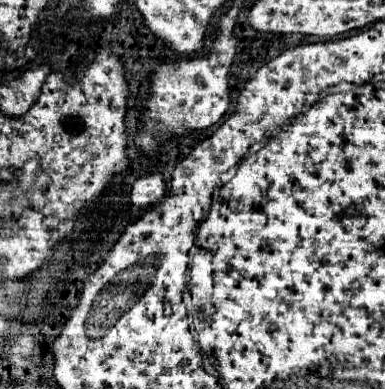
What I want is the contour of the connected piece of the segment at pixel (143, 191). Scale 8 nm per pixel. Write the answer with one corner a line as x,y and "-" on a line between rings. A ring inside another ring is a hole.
148,175
134,183
130,199
136,207
148,207
164,197
164,181
160,175

